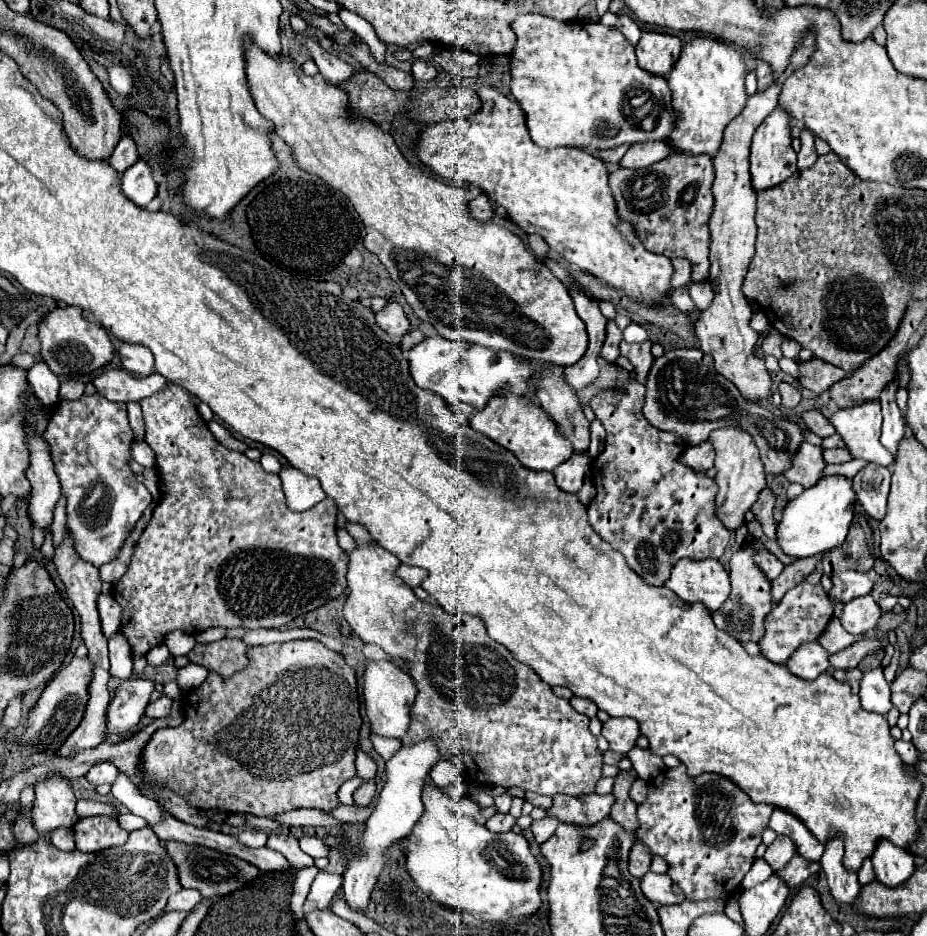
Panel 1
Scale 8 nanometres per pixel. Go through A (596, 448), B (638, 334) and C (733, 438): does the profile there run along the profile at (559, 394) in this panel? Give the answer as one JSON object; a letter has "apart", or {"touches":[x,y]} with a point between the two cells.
{"A":{"touches":[589,438]},"B":"apart","C":"apart"}

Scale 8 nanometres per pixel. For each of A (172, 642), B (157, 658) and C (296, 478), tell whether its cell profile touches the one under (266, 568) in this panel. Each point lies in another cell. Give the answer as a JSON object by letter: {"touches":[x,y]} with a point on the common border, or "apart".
{"A":{"touches":[178,629]},"B":{"touches":[152,648]},"C":{"touches":[288,506]}}

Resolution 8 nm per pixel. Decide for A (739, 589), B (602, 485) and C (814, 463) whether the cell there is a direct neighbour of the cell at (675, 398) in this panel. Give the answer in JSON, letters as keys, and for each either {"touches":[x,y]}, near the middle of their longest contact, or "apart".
{"A":"apart","B":{"touches":[657,427]},"C":{"touches":[794,456]}}

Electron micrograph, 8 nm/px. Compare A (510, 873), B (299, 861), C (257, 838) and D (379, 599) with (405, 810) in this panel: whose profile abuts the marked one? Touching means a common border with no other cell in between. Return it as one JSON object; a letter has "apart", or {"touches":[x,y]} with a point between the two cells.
{"A":{"touches":[422,812]},"B":"apart","C":"apart","D":{"touches":[422,741]}}

